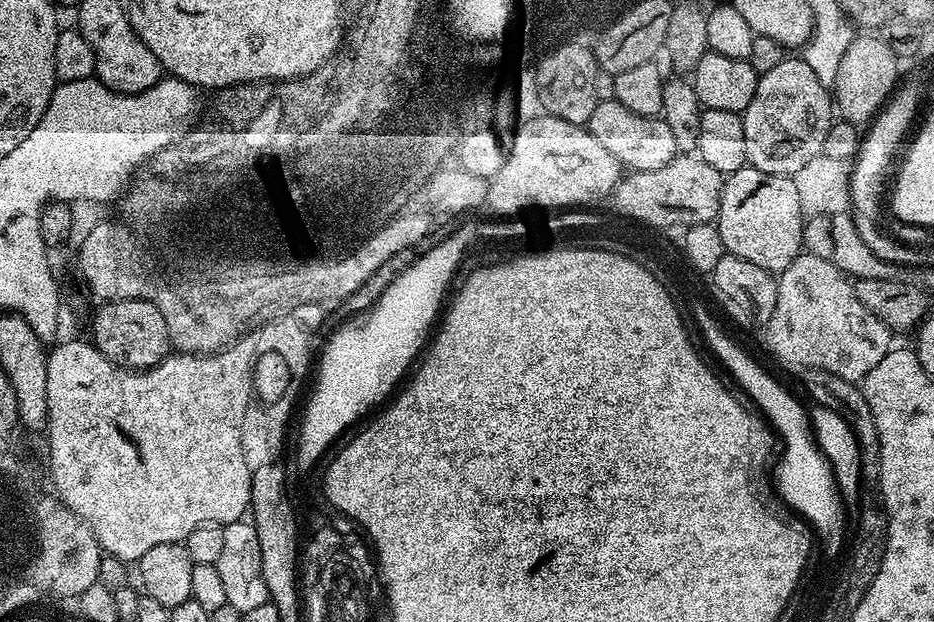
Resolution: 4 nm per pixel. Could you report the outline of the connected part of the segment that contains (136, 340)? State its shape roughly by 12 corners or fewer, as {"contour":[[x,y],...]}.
{"contour":[[152,301],[99,305],[91,343],[120,368],[173,351]]}

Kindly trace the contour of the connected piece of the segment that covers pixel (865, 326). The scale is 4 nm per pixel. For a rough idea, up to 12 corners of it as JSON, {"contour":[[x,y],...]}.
{"contour":[[827,255],[776,282],[780,360],[863,381],[894,333]]}

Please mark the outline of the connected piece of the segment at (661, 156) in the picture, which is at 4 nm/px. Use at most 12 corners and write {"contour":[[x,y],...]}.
{"contour":[[597,100],[586,127],[632,172],[678,155],[663,118]]}

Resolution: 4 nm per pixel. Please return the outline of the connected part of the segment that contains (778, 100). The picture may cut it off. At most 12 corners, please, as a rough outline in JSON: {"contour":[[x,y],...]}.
{"contour":[[803,58],[757,79],[748,164],[793,177],[823,153],[834,100]]}

